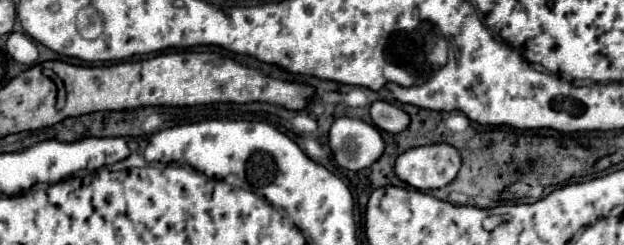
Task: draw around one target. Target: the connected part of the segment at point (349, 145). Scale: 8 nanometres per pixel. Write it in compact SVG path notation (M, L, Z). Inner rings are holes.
M339 117L329 129L329 147L341 167L359 171L381 157L385 143L377 127L371 127L361 119Z

